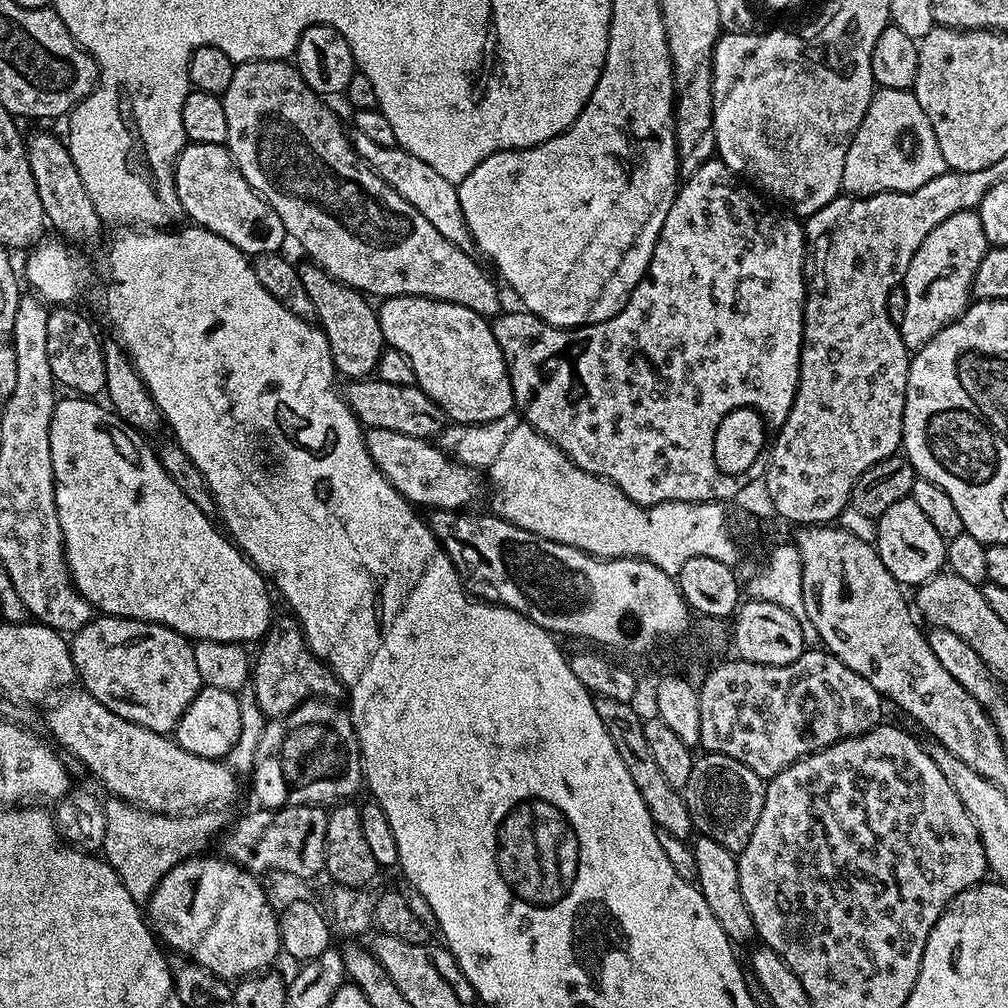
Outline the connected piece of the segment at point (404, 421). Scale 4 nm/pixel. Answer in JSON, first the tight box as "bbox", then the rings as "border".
{"bbox":[342,378,446,440],"border":[[[365,378],[348,380],[345,385],[342,395],[365,429],[398,430],[398,434],[410,434],[414,438],[427,440],[439,437],[446,427],[443,410],[415,384],[390,385],[379,378]]]}

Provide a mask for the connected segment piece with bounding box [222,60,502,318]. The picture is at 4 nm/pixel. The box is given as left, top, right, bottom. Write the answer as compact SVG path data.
M251 60L245 64L236 64L234 78L230 78L230 86L224 91L222 99L228 127L228 143L226 145L228 153L234 158L238 170L242 170L242 178L246 178L246 182L250 182L252 189L276 211L278 218L282 218L285 233L291 239L293 236L304 247L304 252L308 255L305 257L311 263L319 264L329 276L372 298L375 296L380 296L379 298L425 296L431 300L454 302L458 306L466 306L485 318L495 317L501 311L500 292L496 289L497 281L495 279L492 281L471 260L473 257L469 253L446 242L446 238L442 238L442 234L438 234L438 230L434 230L434 226L430 226L430 222L426 222L426 218L422 218L422 214L418 210L414 210L414 206L410 206L410 202L406 202L406 198L402 198L402 194L398 194L398 190L390 187L374 169L368 167L368 163L352 147L349 133L347 131L344 133L339 118L332 113L332 108L328 105L331 103L327 99L321 98L314 90L310 90L310 86L306 86L306 82L300 76L300 71L295 66L283 60Z

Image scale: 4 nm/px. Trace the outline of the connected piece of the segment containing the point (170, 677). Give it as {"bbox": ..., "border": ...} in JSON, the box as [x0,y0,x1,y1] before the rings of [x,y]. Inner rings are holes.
{"bbox":[70,614,202,733],"border":[[[100,614],[78,629],[71,637],[70,647],[79,683],[84,683],[81,684],[83,691],[90,693],[95,700],[102,702],[102,706],[114,710],[114,714],[124,720],[155,732],[171,733],[202,687],[198,665],[194,662],[193,645],[187,636],[178,634],[165,624]]]}

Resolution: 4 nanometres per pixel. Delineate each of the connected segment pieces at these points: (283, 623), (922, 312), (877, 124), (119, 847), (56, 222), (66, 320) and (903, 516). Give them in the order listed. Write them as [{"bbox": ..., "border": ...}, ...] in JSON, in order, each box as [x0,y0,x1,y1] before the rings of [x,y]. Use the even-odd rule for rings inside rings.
[{"bbox":[250,619,345,718],"border":[[[277,619],[269,628],[252,666],[250,688],[256,691],[256,704],[268,718],[290,714],[305,700],[327,698],[336,702],[345,695],[344,685],[332,675],[331,668],[308,649],[300,625],[295,619],[287,619]]]},{"bbox":[898,210,989,350],"border":[[[976,210],[950,214],[946,222],[940,222],[926,234],[922,246],[918,246],[914,258],[910,258],[902,285],[906,290],[906,314],[898,321],[898,327],[902,342],[909,350],[926,346],[938,330],[953,324],[968,309],[973,299],[974,274],[989,247],[982,218]]]},{"bbox":[843,88,945,196],"border":[[[880,88],[873,91],[870,106],[858,130],[852,135],[850,150],[846,150],[843,191],[857,196],[872,196],[875,192],[913,192],[918,190],[918,186],[926,186],[930,178],[938,178],[945,170],[942,150],[938,150],[934,130],[922,106],[918,106],[915,91],[893,88]]]},{"bbox":[103,798,225,906],"border":[[[115,798],[105,799],[103,805],[106,814],[103,859],[119,874],[126,890],[130,890],[130,898],[134,898],[134,902],[141,906],[147,905],[158,882],[162,882],[164,875],[175,864],[203,853],[207,849],[204,847],[216,835],[217,839],[225,827],[220,810],[200,810],[183,816],[159,816],[157,812],[145,812],[143,808]]]},{"bbox":[26,132,106,245],"border":[[[36,132],[26,140],[30,174],[34,174],[34,186],[38,186],[38,198],[42,201],[45,221],[69,245],[92,244],[106,228],[105,221],[100,219],[98,210],[94,210],[94,198],[86,194],[86,186],[82,186],[82,174],[78,174],[78,166],[74,166],[74,158],[70,158],[70,150],[63,139],[51,136],[48,132]]]},{"bbox":[46,306,106,398],"border":[[[56,306],[46,318],[46,354],[49,355],[53,381],[74,390],[84,398],[95,397],[105,391],[106,370],[102,343],[92,324],[76,306]]]},{"bbox":[874,498,946,586],"border":[[[911,498],[902,502],[894,502],[894,506],[886,510],[886,514],[878,517],[874,543],[886,570],[890,570],[890,574],[901,586],[925,584],[946,564],[944,558],[946,541],[938,534],[938,530],[934,530],[934,526],[930,526],[918,502],[914,502]]]}]

